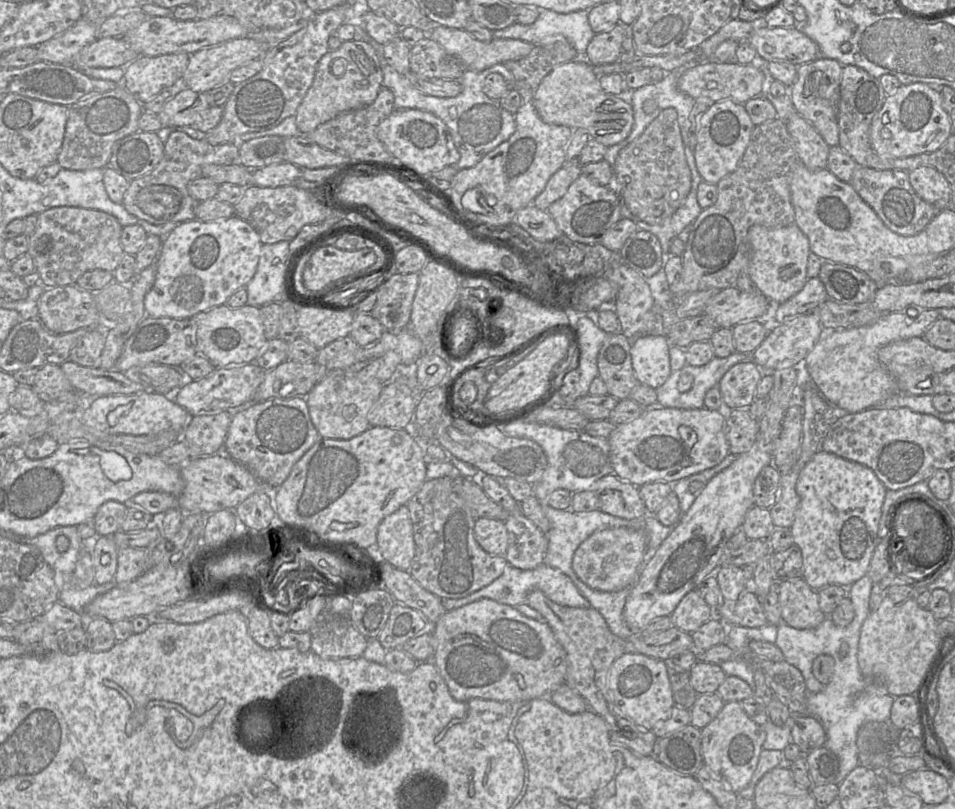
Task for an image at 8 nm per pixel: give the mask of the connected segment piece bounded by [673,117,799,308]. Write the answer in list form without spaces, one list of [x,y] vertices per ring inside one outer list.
[[[776,117],[754,126],[737,168],[716,184],[716,202],[702,209],[692,224],[681,255],[683,272],[675,287],[675,308],[692,292],[721,291],[736,286],[738,277],[748,270],[750,247],[747,233],[752,225],[781,228],[795,223],[790,179],[791,170],[797,161],[794,143],[785,121]]]

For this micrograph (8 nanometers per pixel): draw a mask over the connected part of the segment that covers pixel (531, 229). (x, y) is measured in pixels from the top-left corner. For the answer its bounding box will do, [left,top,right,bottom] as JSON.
[514,204,564,242]

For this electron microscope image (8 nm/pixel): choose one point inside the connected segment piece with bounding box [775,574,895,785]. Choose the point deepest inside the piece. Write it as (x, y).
(850, 699)

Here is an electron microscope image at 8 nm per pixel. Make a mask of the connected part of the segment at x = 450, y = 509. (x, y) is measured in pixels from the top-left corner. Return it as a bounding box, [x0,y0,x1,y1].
[406,478,508,599]

